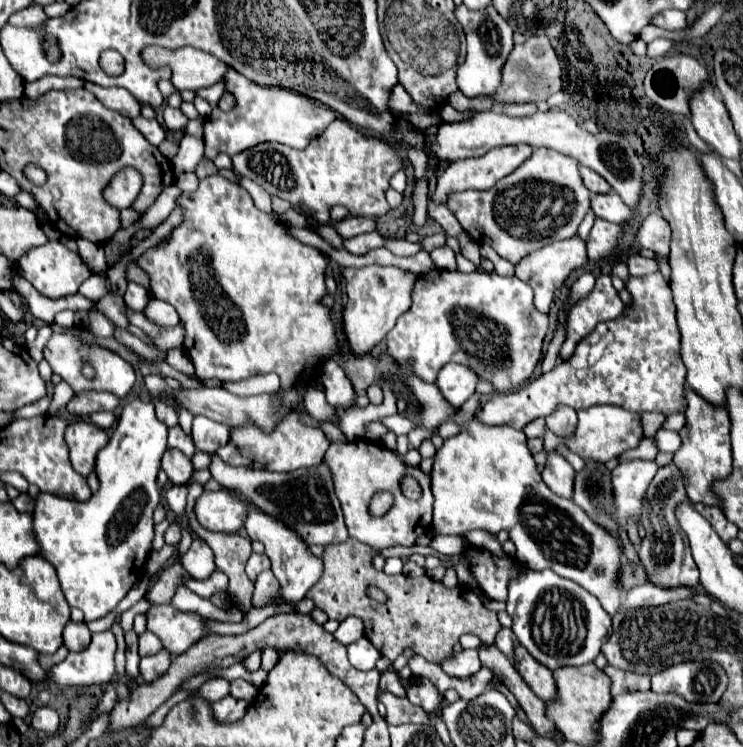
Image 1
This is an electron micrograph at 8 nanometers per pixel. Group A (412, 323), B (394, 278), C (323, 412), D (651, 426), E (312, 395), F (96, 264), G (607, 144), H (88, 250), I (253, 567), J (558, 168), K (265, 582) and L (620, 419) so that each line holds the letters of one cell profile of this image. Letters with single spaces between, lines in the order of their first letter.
A
B
C E
D
F H
G
I
J
K
L

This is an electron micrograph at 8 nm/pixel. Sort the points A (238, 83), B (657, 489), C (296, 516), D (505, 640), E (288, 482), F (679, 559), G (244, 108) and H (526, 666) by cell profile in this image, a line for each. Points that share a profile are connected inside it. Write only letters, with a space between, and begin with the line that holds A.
A G
B F
C E
D
H

